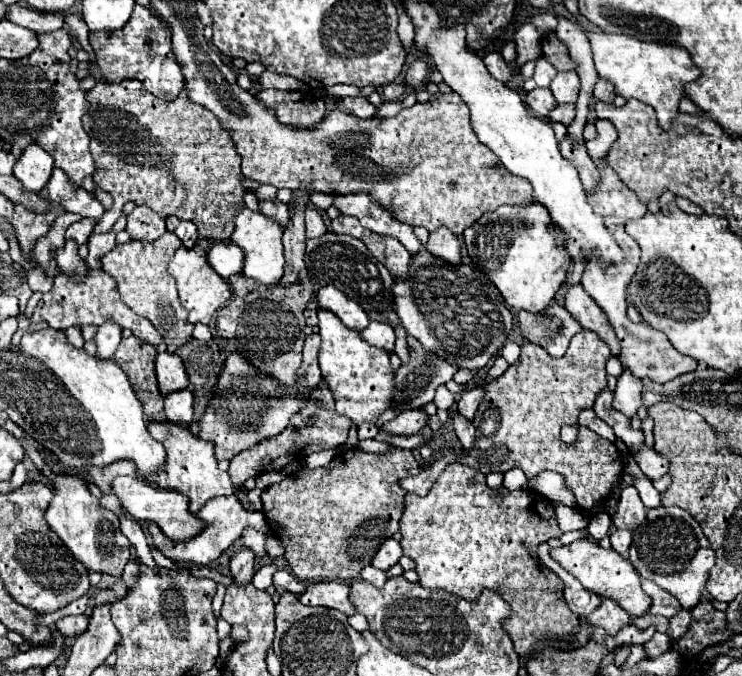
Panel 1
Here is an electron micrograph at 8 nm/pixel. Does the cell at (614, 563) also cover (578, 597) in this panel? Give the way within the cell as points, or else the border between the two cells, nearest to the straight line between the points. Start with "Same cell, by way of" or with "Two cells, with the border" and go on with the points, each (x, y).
Two cells, with the border (550, 549), (551, 556), (563, 568), (566, 568), (575, 576), (587, 590), (597, 594), (602, 599)

